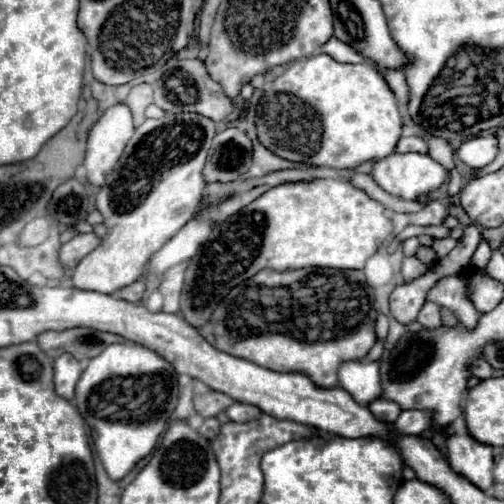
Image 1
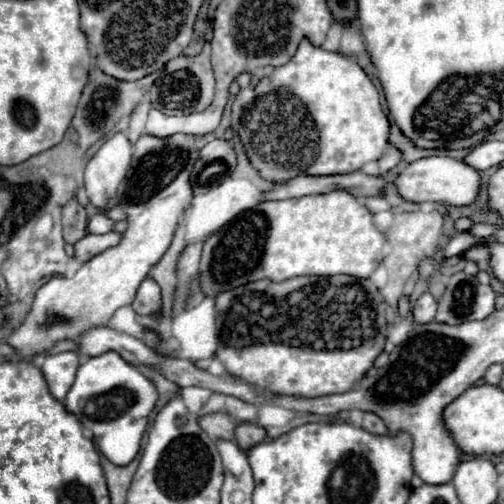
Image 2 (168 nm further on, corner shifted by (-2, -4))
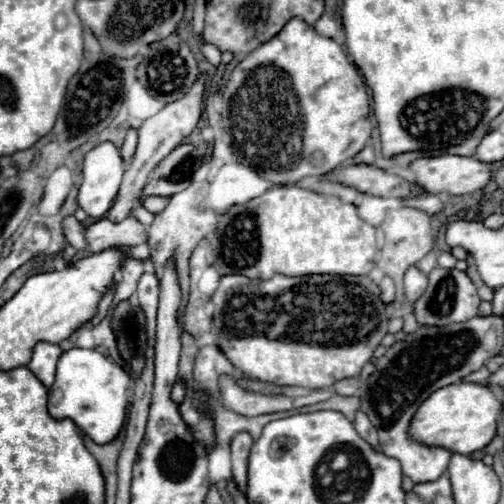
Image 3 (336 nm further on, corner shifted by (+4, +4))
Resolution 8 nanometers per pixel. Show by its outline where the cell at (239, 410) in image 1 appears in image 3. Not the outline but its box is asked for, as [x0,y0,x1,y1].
[231,432,253,492]

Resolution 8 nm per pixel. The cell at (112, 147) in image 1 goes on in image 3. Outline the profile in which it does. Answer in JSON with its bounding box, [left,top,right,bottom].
[77,142,123,220]

